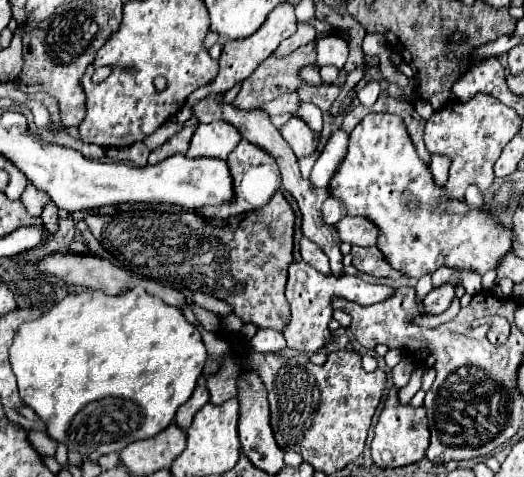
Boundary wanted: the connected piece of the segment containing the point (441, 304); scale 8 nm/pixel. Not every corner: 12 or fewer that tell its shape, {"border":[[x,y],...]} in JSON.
{"border":[[454,287],[432,289],[424,299],[424,315],[444,313]]}

